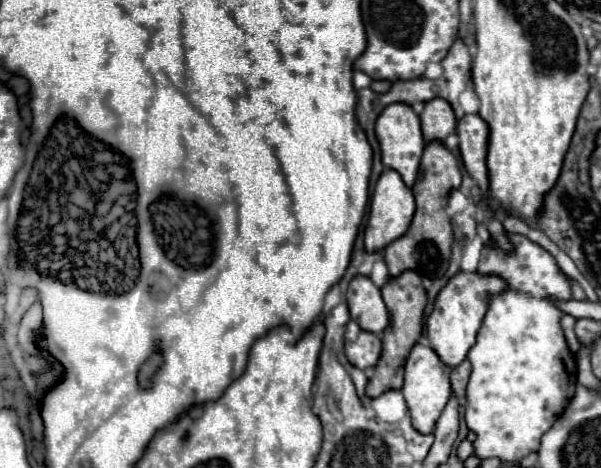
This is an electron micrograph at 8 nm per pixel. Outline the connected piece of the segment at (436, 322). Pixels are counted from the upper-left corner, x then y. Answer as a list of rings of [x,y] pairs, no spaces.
[[[457,273],[439,291],[433,305],[433,313],[427,317],[427,339],[431,349],[447,367],[457,367],[475,345],[475,335],[487,313],[489,297],[507,289],[505,281],[499,277],[483,277],[481,273]]]

